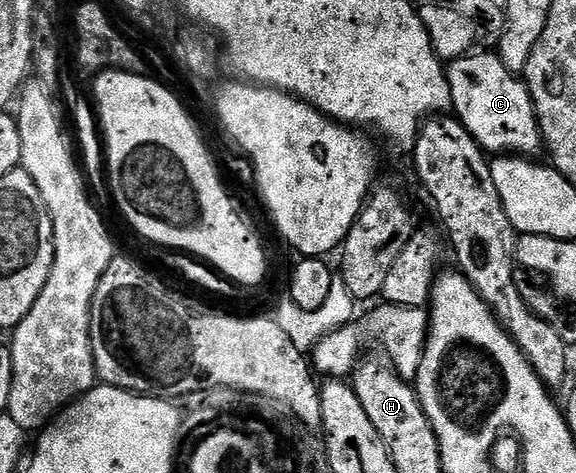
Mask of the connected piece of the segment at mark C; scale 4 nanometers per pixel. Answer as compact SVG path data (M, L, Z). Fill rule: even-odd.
M498 54L477 55L455 59L446 67L448 85L454 102L453 114L465 125L483 152L533 156L533 151L537 147L541 148L543 142L530 90L519 76L513 75L506 68Z

